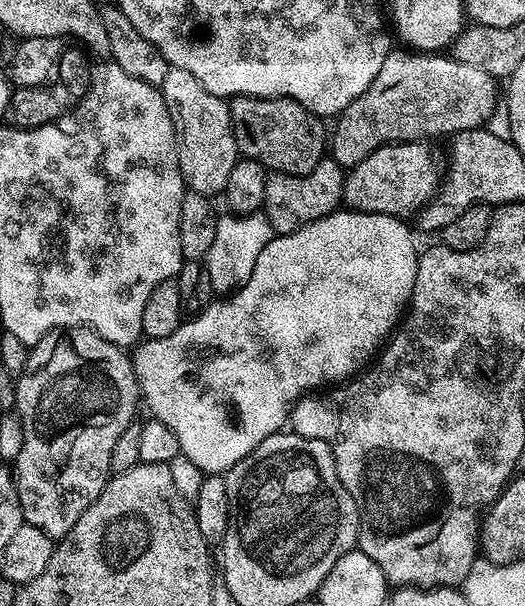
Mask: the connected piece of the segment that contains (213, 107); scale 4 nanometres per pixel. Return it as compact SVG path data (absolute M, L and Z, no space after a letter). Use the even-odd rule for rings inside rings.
M168 68L165 83L161 86L165 99L165 107L171 116L175 128L175 142L179 145L179 170L183 176L183 184L190 192L200 193L212 199L218 198L229 183L229 175L233 167L241 159L241 154L231 126L231 106L224 98L213 95L213 91L205 91L205 87L189 71Z

